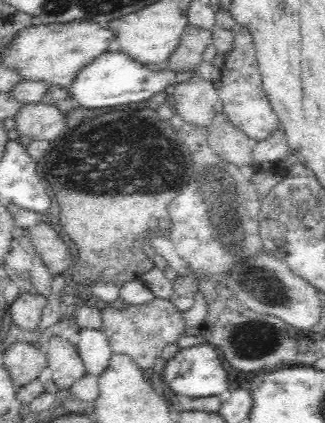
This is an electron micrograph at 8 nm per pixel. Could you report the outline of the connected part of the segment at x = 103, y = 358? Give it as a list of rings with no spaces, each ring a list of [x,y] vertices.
[[[78,329],[80,340],[77,344],[82,357],[85,373],[97,378],[108,368],[113,354],[107,336],[96,329]]]

